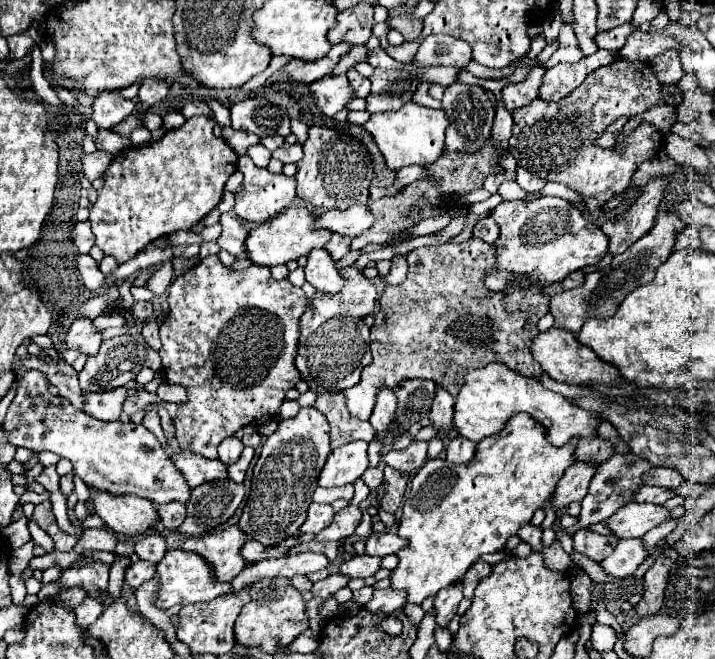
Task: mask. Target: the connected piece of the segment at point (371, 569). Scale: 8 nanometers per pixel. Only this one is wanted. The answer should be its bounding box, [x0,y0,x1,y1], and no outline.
[340,556,382,578]

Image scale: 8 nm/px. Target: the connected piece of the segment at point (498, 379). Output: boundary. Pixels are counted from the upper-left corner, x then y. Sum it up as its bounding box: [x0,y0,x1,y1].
[454,362,600,446]

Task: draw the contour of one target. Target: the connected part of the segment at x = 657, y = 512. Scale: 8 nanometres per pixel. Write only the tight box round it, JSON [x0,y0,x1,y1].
[606,504,672,538]

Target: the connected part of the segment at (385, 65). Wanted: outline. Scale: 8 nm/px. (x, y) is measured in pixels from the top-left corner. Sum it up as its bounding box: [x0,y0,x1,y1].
[368,48,408,70]

